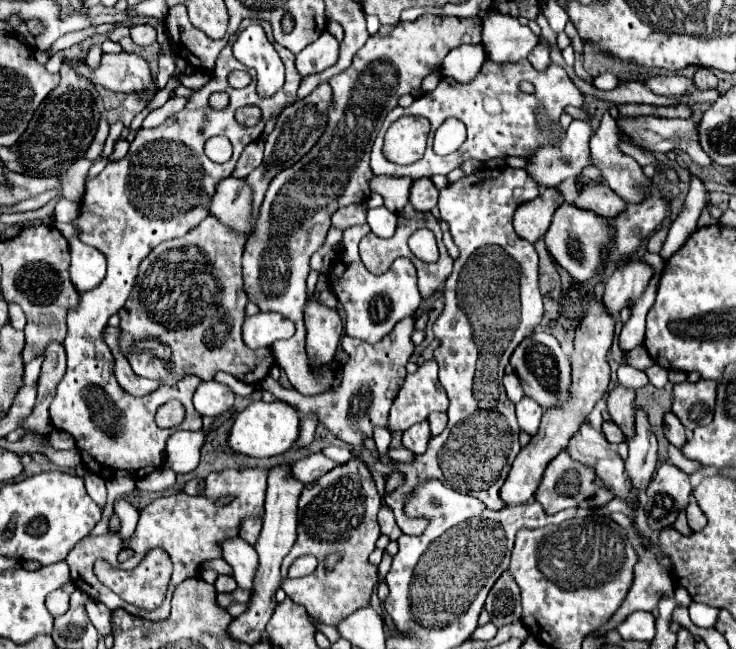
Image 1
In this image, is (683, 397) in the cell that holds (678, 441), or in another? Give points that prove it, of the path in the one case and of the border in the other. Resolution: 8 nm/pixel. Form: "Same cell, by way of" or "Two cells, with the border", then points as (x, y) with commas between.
Two cells, with the border (671, 411), (680, 419), (680, 422), (682, 422), (684, 428), (687, 429), (689, 433)

